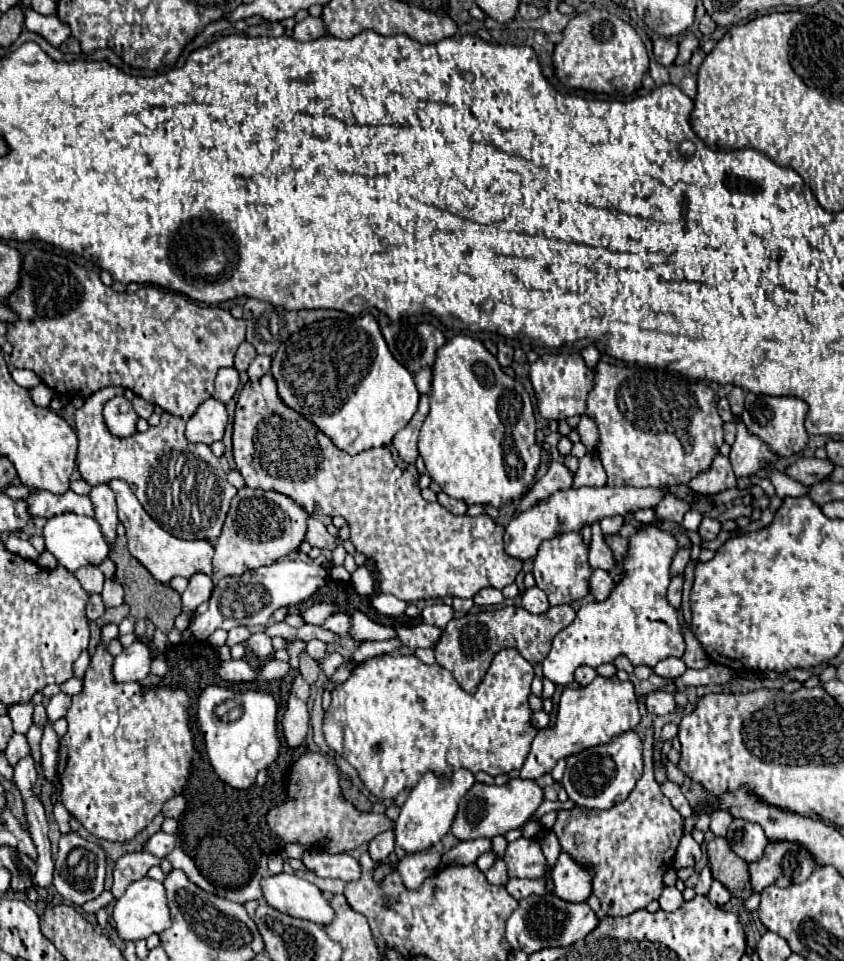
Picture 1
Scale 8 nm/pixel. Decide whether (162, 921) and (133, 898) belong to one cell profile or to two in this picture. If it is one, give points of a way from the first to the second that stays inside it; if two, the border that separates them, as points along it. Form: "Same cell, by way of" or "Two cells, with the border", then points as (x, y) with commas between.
Same cell, by way of (147, 911)

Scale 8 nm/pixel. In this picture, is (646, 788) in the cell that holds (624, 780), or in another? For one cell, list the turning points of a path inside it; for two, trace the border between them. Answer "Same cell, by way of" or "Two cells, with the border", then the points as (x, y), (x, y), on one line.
Two cells, with the border (576, 805), (590, 810), (609, 810), (612, 806), (624, 802), (632, 793), (632, 790), (634, 790), (643, 774), (642, 739)

